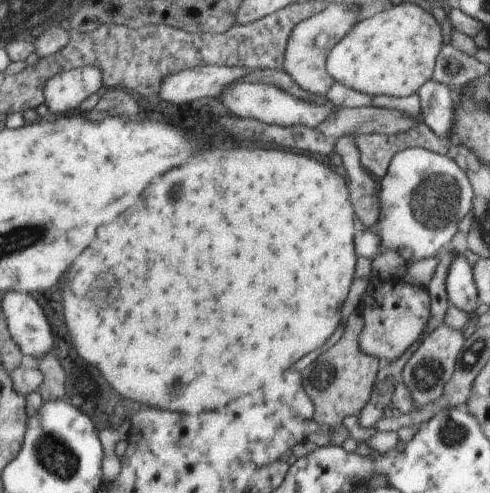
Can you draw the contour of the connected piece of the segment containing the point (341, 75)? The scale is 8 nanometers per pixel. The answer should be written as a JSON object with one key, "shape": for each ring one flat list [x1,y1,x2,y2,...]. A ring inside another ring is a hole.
{"shape":[[403,2,392,5,385,12,378,13,372,18,359,20,338,44,332,47,325,62,328,74,335,80,369,94,388,95,391,97,407,97,430,79,433,78,435,62,442,48,442,30,430,12,422,9,416,3]]}

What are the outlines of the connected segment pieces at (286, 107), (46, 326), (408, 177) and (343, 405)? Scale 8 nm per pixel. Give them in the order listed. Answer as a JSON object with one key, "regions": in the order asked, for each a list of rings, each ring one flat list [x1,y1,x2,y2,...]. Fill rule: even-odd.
{"regions":[[[242,81,234,83,225,88,220,95,215,98,216,106,225,107,226,112,243,119,258,119,266,124,280,125,283,127,294,125,306,125,314,129,326,117,333,115,336,106,327,103,326,106,316,106,297,100,294,96,282,92,274,85,256,83,253,81]],[[16,291,5,293,1,304,1,314,7,320,13,338,24,354,37,359,54,352,52,327,42,309,40,300,30,293]],[[420,147,397,150,389,162,386,174,380,180,380,189,377,194,380,205,379,217,368,228,381,240,380,254,386,250,397,250,402,260,410,266,417,260,436,257,440,247,451,241,454,234,458,232,458,222,473,208,473,196,473,188,467,173,456,164,455,159]],[[360,310,349,314,340,340,300,372,304,390,313,402,313,417,321,428,335,427,348,415,358,416,372,394,380,360,360,350,359,336,363,326,364,319]]]}

